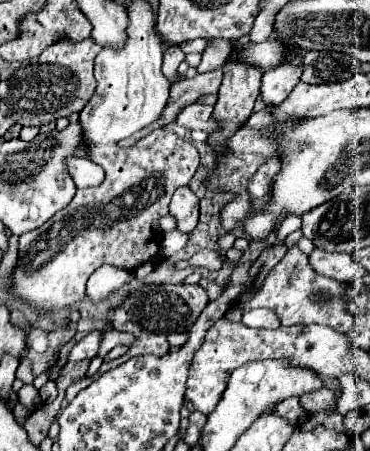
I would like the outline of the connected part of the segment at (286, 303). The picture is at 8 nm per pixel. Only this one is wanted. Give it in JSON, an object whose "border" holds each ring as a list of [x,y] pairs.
{"border":[[[290,247],[288,253],[282,257],[282,261],[270,269],[270,273],[266,275],[260,289],[250,299],[240,297],[238,303],[226,313],[226,317],[234,309],[242,309],[246,313],[256,307],[268,307],[278,313],[278,317],[284,325],[318,323],[318,325],[328,325],[328,327],[336,329],[338,333],[348,333],[350,327],[354,325],[354,317],[350,315],[350,311],[346,311],[346,303],[342,303],[342,295],[346,295],[346,291],[342,291],[342,287],[346,287],[346,283],[318,275],[310,267],[308,255],[304,255],[298,247]]]}

